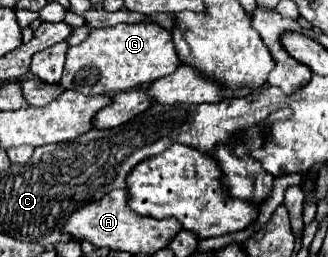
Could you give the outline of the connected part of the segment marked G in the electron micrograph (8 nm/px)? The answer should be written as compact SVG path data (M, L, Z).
M152 22L116 24L110 28L92 30L84 42L68 50L60 86L64 90L78 90L90 96L124 92L172 74L178 64L180 62L172 44L172 34L162 26Z

